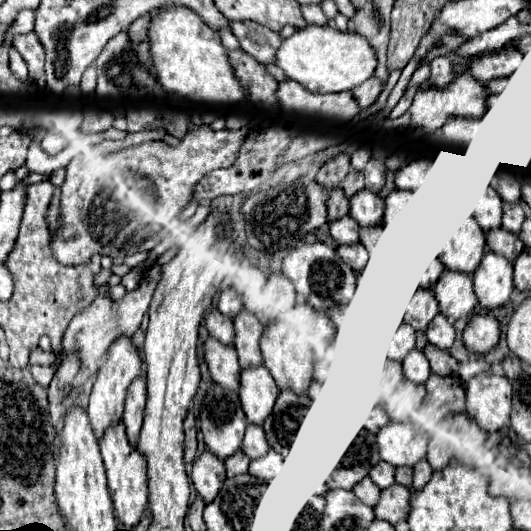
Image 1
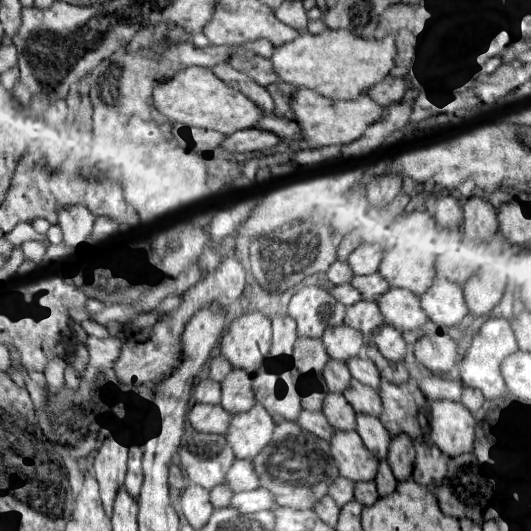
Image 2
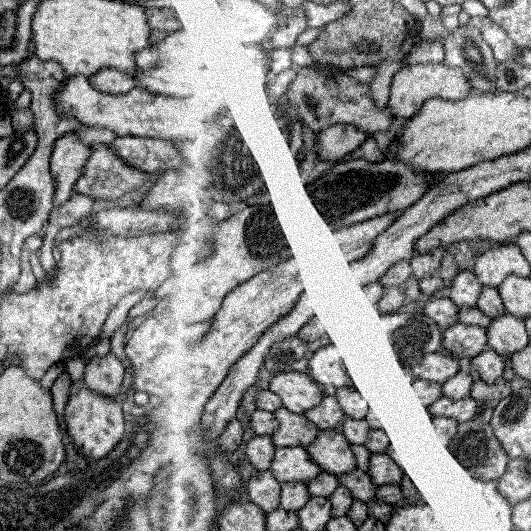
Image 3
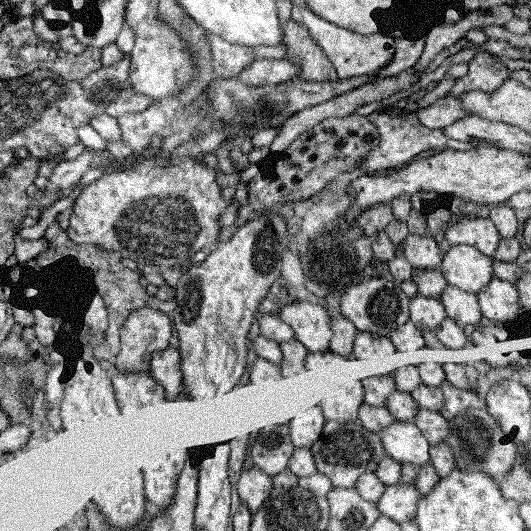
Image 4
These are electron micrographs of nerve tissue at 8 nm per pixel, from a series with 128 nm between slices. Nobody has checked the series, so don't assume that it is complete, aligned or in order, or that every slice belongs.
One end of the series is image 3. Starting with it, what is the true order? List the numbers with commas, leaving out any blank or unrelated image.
3, 4, 1, 2

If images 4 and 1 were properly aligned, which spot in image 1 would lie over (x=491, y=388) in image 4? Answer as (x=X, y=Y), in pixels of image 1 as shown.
(x=480, y=384)

